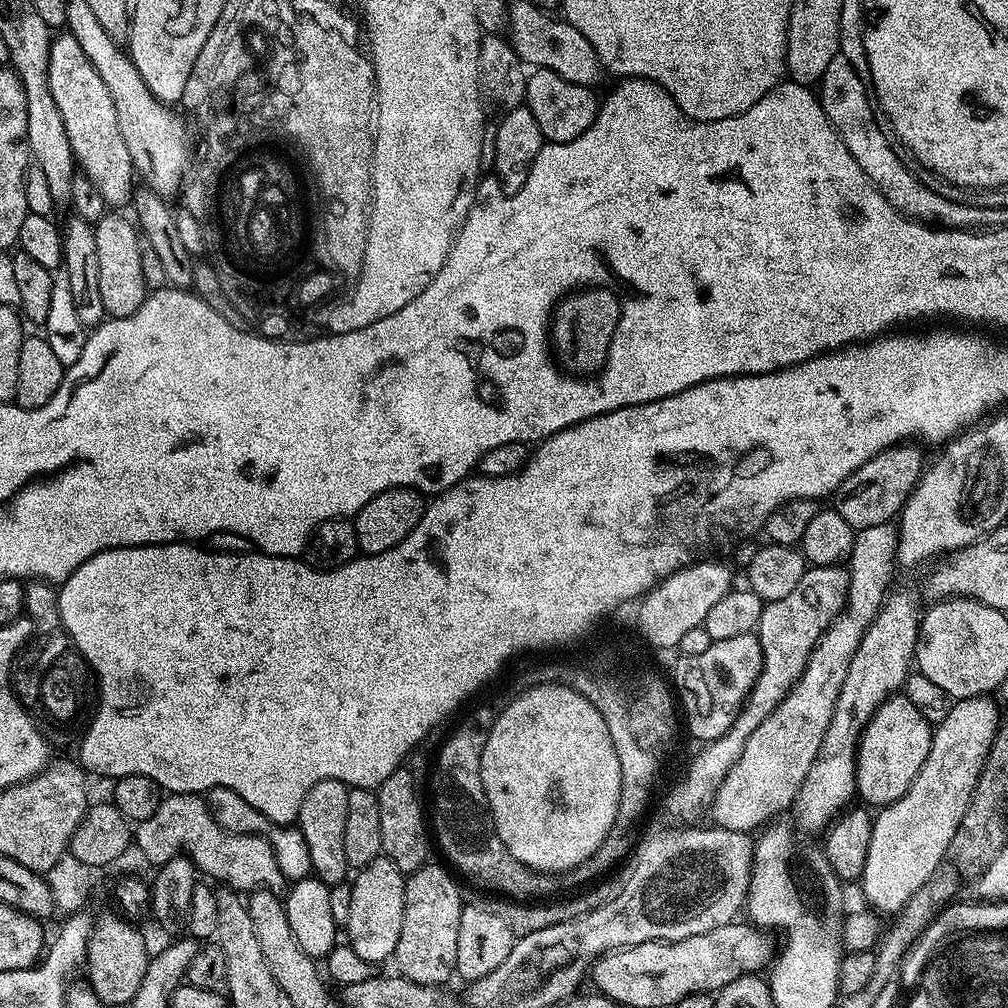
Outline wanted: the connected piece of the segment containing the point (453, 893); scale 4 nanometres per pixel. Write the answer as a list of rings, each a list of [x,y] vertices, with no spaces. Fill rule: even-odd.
[[[443,863],[440,864],[423,864],[405,879],[402,930],[398,934],[394,953],[394,961],[400,967],[397,968],[399,975],[419,984],[433,986],[440,986],[448,975],[453,975],[458,954],[458,922],[462,907],[460,888],[456,885],[457,877]]]

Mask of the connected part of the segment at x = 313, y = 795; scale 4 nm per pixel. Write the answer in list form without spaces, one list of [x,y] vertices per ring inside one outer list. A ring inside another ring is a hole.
[[[318,780],[302,798],[298,827],[310,852],[315,875],[325,882],[340,880],[350,865],[346,858],[346,798],[349,785],[340,780]]]

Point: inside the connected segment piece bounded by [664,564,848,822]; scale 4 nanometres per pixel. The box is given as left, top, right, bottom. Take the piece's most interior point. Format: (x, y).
(789, 629)

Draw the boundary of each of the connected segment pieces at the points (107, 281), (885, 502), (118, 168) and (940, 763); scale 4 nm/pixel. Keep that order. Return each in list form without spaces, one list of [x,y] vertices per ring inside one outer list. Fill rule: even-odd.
[[[105,214],[94,227],[98,242],[98,282],[102,289],[102,306],[109,317],[129,316],[142,306],[146,289],[142,278],[142,262],[138,259],[138,228],[124,214]]]
[[[893,446],[880,452],[870,462],[858,466],[850,478],[846,478],[834,493],[834,507],[854,530],[866,526],[878,526],[895,521],[900,509],[908,501],[908,495],[916,489],[916,484],[926,467],[926,460],[912,446]]]
[[[67,34],[55,37],[50,46],[49,88],[58,106],[66,126],[66,135],[73,148],[73,158],[79,171],[98,186],[98,194],[102,194],[105,205],[112,210],[129,203],[134,195],[134,169],[130,150],[126,150],[126,141],[122,139],[122,130],[118,130],[118,114],[114,114],[114,98],[110,98],[110,90],[106,90],[106,82],[98,78],[98,70],[82,54],[82,46],[78,46],[78,38]]]
[[[986,695],[955,701],[935,725],[930,754],[926,762],[922,762],[922,768],[918,770],[914,782],[910,782],[906,794],[902,794],[902,798],[898,798],[893,804],[883,805],[875,813],[870,834],[870,850],[866,854],[864,873],[860,875],[858,884],[859,887],[864,887],[865,898],[873,904],[869,905],[877,913],[899,912],[918,890],[918,886],[922,886],[922,882],[926,882],[926,878],[930,878],[930,874],[934,874],[936,867],[944,861],[946,846],[950,846],[950,838],[954,838],[954,830],[958,830],[962,814],[966,814],[970,794],[978,782],[978,774],[988,757],[1000,725],[1002,709],[992,699],[991,695]]]

